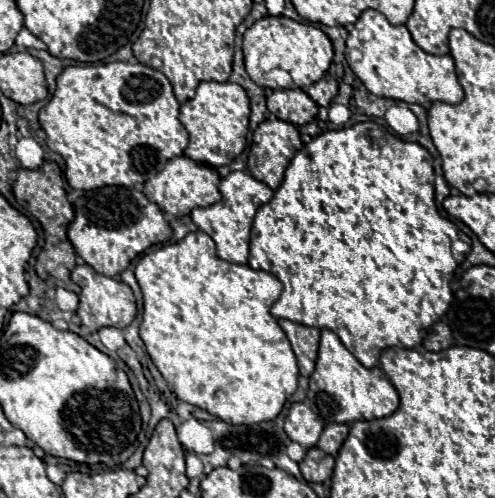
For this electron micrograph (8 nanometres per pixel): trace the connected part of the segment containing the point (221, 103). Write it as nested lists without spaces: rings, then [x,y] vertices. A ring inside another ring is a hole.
[[[200,82],[196,88],[196,96],[180,106],[178,118],[190,134],[190,142],[184,150],[184,156],[212,168],[230,164],[232,158],[240,156],[240,152],[246,146],[248,116],[250,116],[250,100],[240,84]]]

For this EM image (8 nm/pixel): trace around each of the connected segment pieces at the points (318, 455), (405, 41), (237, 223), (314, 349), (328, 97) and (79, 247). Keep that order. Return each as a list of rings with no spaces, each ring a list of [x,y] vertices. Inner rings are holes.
[[[318,446],[306,452],[306,458],[298,464],[304,480],[308,482],[326,482],[334,470],[334,458],[322,452]]]
[[[364,10],[360,14],[360,18],[354,24],[354,30],[348,34],[346,38],[346,60],[352,68],[352,72],[362,80],[362,84],[368,88],[368,92],[372,92],[374,96],[384,96],[384,98],[392,98],[392,100],[402,100],[408,104],[420,104],[420,106],[428,106],[428,102],[446,102],[446,104],[458,104],[464,98],[464,90],[460,88],[456,70],[454,70],[454,60],[450,56],[434,56],[434,54],[426,54],[424,50],[420,50],[408,28],[406,26],[394,26],[386,20],[386,16],[378,10]],[[352,52],[360,52],[360,60],[352,58]]]
[[[230,172],[226,178],[220,180],[218,188],[222,200],[208,208],[194,208],[190,214],[192,222],[216,242],[218,256],[222,260],[234,264],[246,264],[250,252],[248,242],[250,242],[250,228],[252,228],[254,214],[260,208],[260,204],[266,204],[274,196],[274,192],[264,182],[250,176],[248,172]]]
[[[278,320],[278,324],[286,332],[290,344],[292,344],[292,350],[298,358],[300,374],[310,376],[314,372],[314,364],[316,364],[316,356],[318,356],[320,330],[304,326],[304,324],[290,322],[290,320]]]
[[[324,74],[318,82],[310,84],[306,88],[306,94],[318,104],[318,106],[330,106],[332,98],[338,94],[338,82],[330,76],[330,74]]]
[[[104,186],[90,192],[72,190],[70,200],[76,216],[68,226],[68,238],[76,254],[104,276],[122,274],[138,254],[154,244],[168,242],[172,236],[172,228],[164,220],[162,210],[136,188]]]

